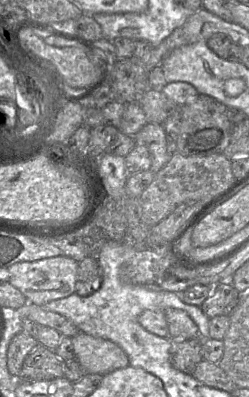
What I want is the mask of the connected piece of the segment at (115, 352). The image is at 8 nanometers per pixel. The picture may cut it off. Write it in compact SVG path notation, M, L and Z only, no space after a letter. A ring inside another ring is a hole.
M79 332L72 337L74 354L85 373L107 374L129 366L121 347L107 339Z

